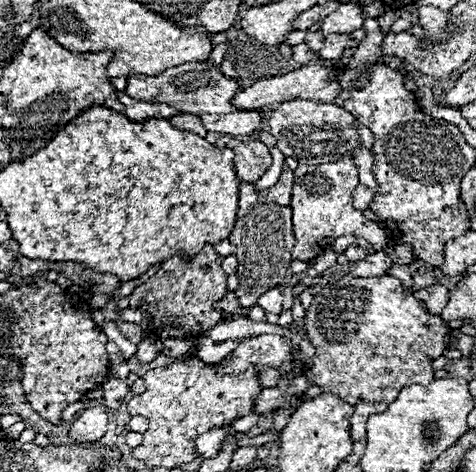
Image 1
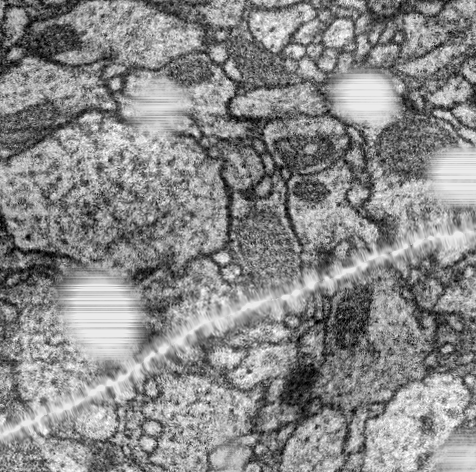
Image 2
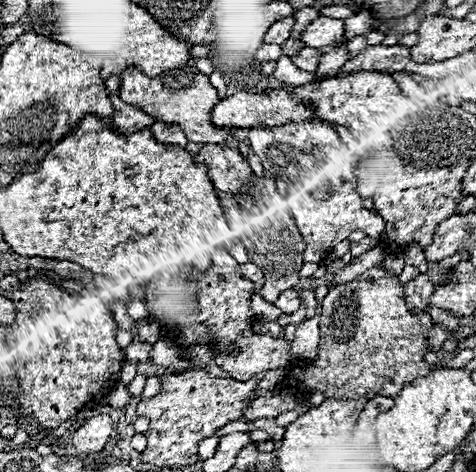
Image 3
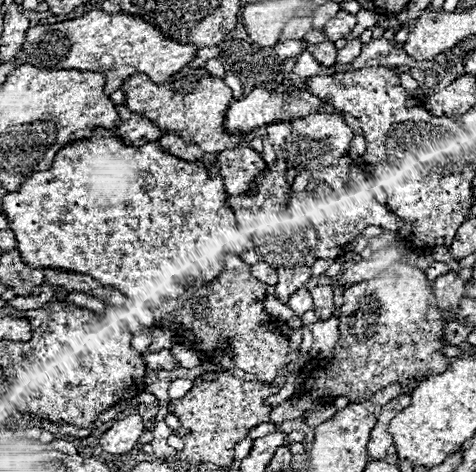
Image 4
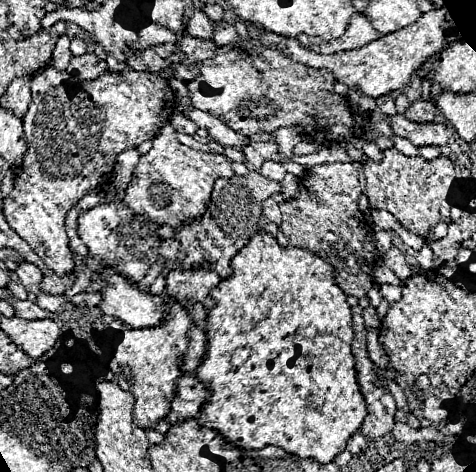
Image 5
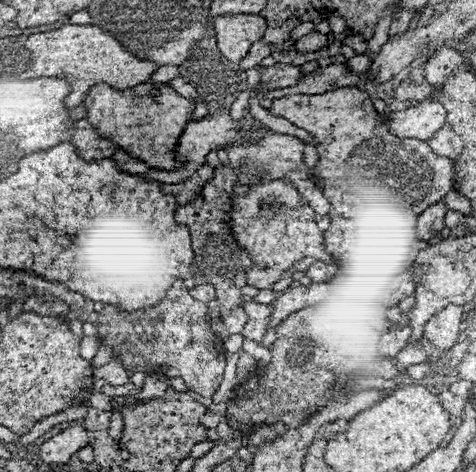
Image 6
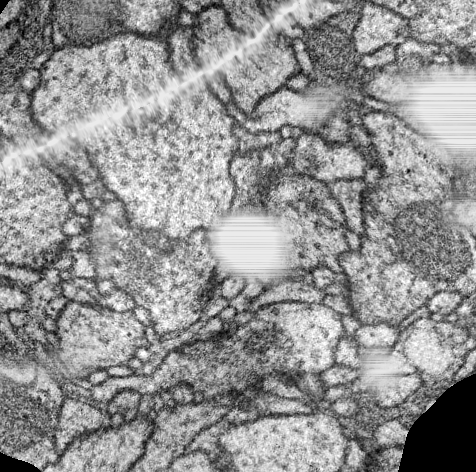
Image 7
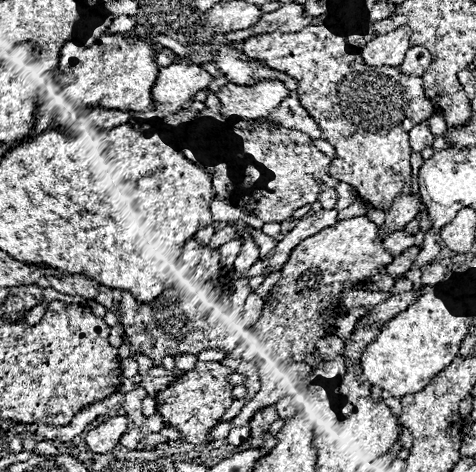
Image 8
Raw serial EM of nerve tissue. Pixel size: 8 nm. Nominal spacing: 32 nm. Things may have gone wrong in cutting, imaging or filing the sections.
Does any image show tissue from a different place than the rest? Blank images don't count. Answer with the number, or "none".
none

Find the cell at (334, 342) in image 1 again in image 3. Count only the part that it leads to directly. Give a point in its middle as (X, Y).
(369, 336)

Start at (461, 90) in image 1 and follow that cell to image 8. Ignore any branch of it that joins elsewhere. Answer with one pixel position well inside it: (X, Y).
(385, 50)

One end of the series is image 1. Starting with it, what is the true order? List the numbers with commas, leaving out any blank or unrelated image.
1, 2, 3, 4, 5, 6, 7, 8

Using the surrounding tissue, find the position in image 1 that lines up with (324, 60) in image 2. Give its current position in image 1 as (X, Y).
(325, 47)

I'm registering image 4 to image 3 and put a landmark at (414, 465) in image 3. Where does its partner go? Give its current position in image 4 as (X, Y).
(428, 462)

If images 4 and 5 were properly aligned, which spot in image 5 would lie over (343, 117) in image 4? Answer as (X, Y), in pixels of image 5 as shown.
(73, 226)

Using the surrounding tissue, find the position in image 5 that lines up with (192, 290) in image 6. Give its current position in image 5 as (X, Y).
(276, 221)

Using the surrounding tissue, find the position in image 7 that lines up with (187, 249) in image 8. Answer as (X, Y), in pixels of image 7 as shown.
(196, 236)

